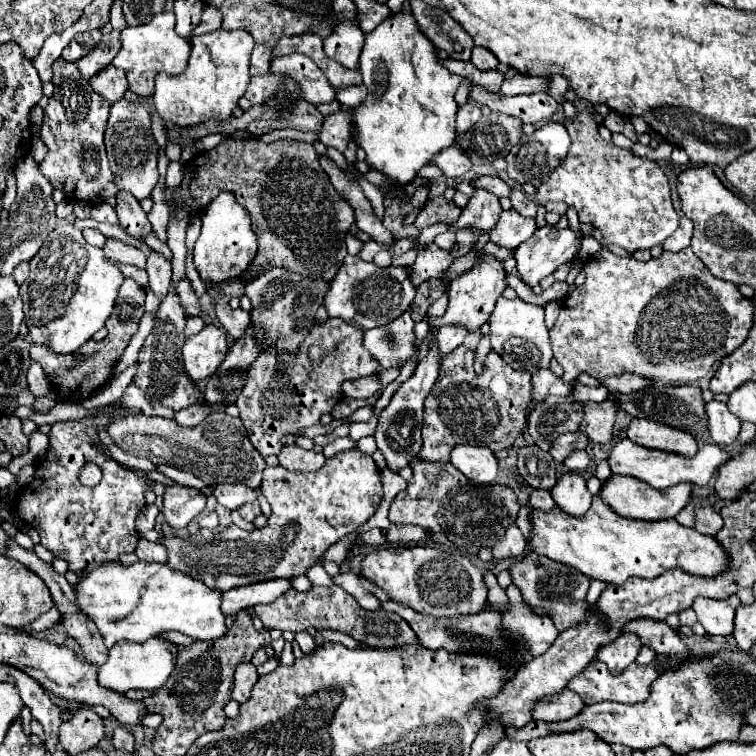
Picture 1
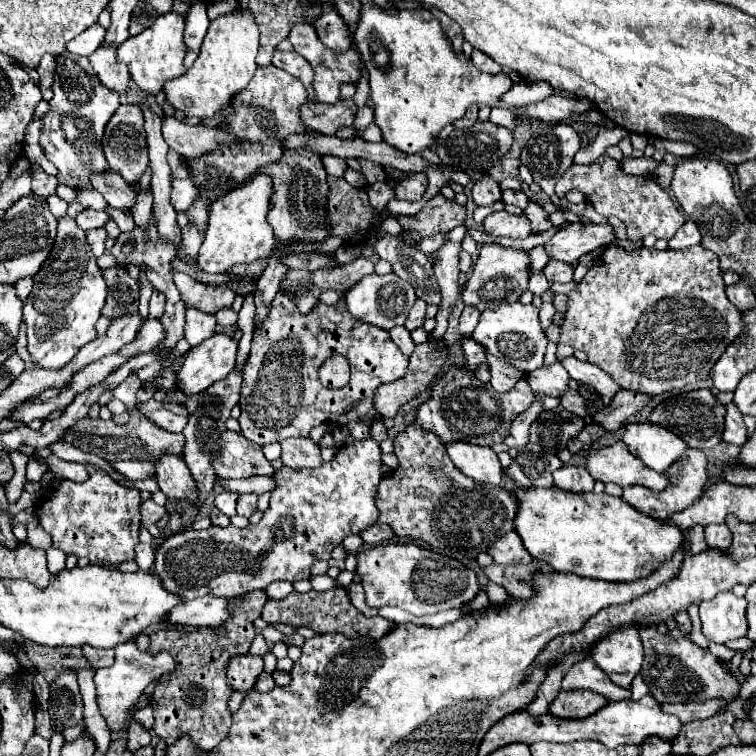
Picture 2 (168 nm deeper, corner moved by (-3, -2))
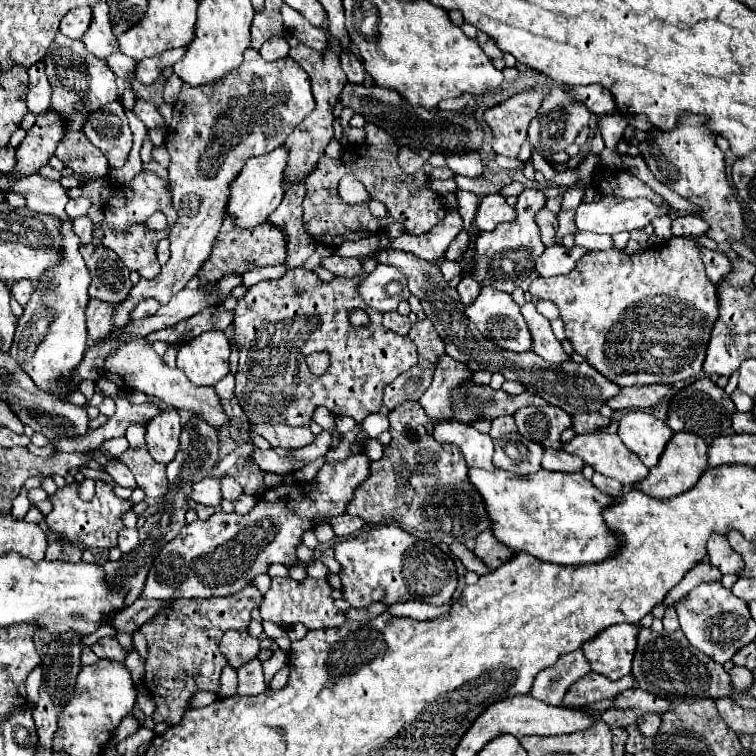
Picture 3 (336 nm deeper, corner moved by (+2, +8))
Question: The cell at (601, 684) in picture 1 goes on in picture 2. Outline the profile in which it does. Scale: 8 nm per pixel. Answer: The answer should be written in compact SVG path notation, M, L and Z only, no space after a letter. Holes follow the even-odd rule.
M585 659L575 663L569 673L563 679L563 689L587 689L593 693L599 693L607 697L607 701L623 701L631 699L631 689L625 687L615 687L611 679L607 679L607 673L595 667L593 659Z

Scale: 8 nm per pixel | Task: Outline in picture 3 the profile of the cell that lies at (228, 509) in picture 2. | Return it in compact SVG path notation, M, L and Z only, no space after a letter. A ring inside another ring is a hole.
M204 477L202 481L194 483L192 493L190 493L190 501L200 503L200 505L212 505L218 507L222 499L220 493L220 479L212 479L212 477Z

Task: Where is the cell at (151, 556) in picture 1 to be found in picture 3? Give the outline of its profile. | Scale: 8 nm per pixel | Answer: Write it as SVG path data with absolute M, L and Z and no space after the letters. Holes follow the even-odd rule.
M124 527L124 529L118 531L118 549L120 549L122 553L132 551L136 545L138 545L138 531L136 531L136 529Z

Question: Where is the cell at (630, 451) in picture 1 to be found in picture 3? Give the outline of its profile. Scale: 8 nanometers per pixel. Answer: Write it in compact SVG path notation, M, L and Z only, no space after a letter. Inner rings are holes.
M574 435L568 443L562 443L562 449L580 457L596 473L612 477L622 485L640 483L648 475L648 467L642 465L642 461L634 453L630 453L630 449L620 441L618 435Z

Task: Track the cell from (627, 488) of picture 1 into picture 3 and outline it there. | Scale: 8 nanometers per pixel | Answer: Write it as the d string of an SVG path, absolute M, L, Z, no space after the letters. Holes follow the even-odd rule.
M674 433L672 439L668 441L658 465L652 467L648 477L634 487L644 491L650 497L676 497L684 491L692 489L696 485L696 481L700 479L700 475L704 473L704 469L708 469L706 453L708 453L708 445L696 433Z

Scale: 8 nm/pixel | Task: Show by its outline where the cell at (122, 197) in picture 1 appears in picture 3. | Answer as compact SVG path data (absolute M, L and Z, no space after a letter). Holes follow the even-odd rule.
M66 133L56 149L58 159L76 173L106 175L110 171L106 157L94 147L84 133Z

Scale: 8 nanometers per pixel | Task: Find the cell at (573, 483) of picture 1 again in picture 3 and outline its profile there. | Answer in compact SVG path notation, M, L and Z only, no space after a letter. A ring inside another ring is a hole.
M544 449L544 457L542 457L542 469L546 471L562 471L562 473L578 473L582 471L584 463L582 459L562 451L562 449Z

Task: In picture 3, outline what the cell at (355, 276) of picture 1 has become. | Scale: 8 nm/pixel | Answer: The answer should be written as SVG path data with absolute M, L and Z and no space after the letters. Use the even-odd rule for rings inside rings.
M378 265L374 273L362 279L358 291L366 305L380 313L396 311L398 303L410 297L406 277L390 265Z

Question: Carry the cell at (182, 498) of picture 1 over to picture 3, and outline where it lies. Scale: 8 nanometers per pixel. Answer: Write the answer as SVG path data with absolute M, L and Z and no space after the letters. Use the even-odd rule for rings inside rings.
M168 409L158 413L158 417L152 417L146 425L146 445L150 455L168 465L176 451L178 451L178 439L180 439L180 415L176 409Z

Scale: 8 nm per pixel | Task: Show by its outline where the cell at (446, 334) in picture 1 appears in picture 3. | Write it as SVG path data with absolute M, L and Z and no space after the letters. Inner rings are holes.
M472 275L462 277L462 281L460 281L460 285L456 289L458 289L460 299L462 299L464 305L470 305L478 297L478 293L480 293L480 285L478 285L478 281L474 281Z

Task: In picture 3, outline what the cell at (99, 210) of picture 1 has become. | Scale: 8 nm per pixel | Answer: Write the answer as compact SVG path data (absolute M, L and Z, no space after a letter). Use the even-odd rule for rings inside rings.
M86 197L70 199L70 201L66 203L66 213L68 213L68 217L70 217L70 219L76 219L76 217L86 215L86 213L88 213L88 209L90 209L90 199L86 199Z

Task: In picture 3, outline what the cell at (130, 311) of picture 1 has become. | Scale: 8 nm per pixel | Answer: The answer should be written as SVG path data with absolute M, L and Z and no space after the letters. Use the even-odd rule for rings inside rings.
M80 245L80 253L90 271L92 283L88 295L106 303L120 303L130 291L130 271L120 257L104 245Z

